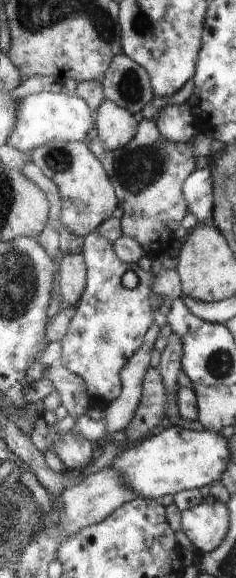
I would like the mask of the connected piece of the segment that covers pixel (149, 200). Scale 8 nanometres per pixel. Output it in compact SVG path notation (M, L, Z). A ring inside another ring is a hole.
M145 117L141 120L136 137L120 150L104 147L95 126L84 142L104 164L105 171L111 176L112 186L116 188L117 199L120 199L123 209L120 219L122 235L135 239L150 260L153 260L153 255L165 253L189 209L184 186L196 171L197 156L194 156L192 142L171 143L165 139L165 135L161 135L157 123Z

